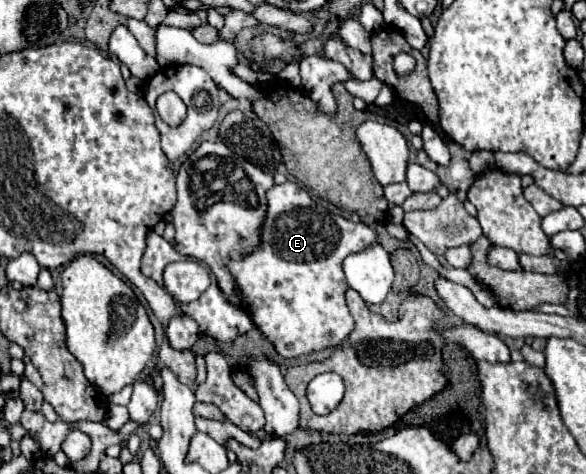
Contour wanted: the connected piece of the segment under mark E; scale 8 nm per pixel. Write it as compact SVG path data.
M284 182L270 188L268 192L268 214L260 250L246 256L244 260L232 260L228 268L238 280L240 292L246 298L246 310L250 312L256 328L276 346L276 352L280 356L294 358L328 346L338 346L354 330L354 320L344 300L348 284L342 262L346 256L362 252L372 244L378 244L376 230L362 222L354 224L338 214L330 214L328 210L318 206L302 186Z

